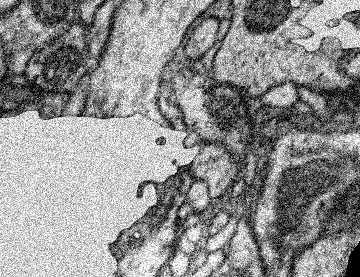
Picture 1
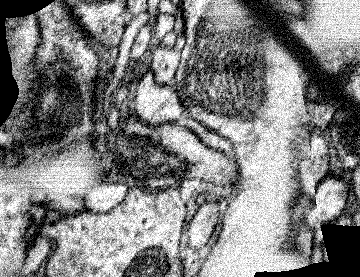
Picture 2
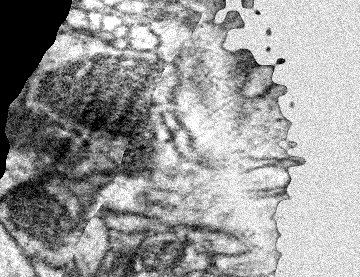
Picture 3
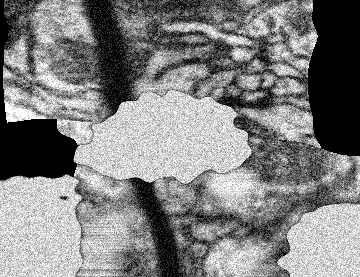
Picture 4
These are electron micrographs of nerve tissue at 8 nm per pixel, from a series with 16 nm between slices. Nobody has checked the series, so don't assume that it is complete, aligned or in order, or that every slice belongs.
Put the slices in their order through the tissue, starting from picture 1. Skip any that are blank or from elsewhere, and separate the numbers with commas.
1, 3, 2, 4

